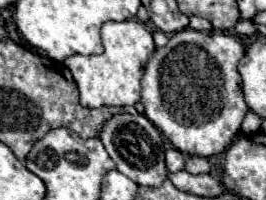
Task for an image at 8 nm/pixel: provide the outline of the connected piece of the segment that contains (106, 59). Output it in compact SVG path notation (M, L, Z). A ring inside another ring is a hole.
M137 20L125 22L107 22L101 26L103 54L99 56L69 56L63 60L65 68L69 68L77 88L79 102L85 108L101 108L101 106L133 106L141 98L141 78L145 72L145 64L153 54L153 36L151 32L139 24Z

